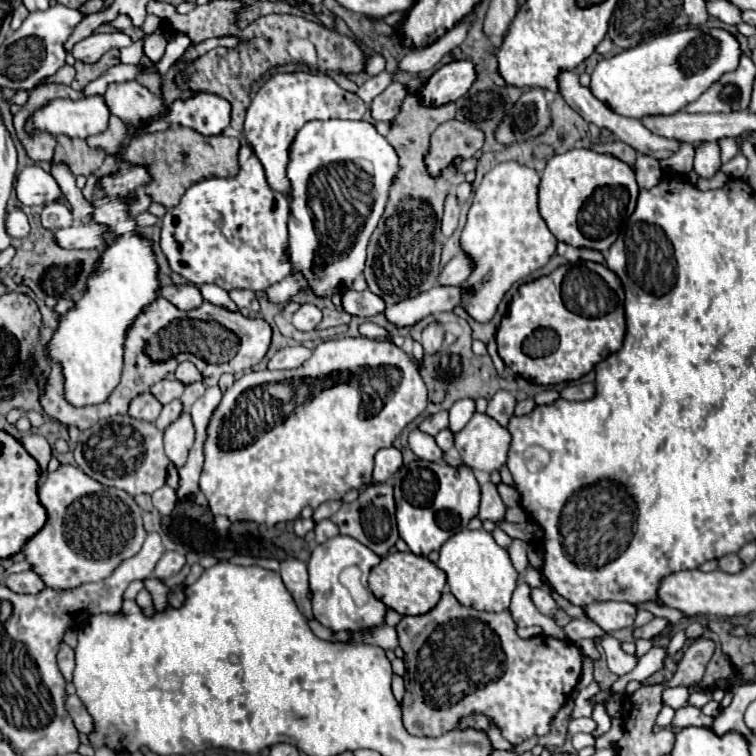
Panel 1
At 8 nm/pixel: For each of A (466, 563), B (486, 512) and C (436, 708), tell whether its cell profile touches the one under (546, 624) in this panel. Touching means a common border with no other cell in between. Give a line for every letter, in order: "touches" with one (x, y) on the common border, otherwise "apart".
A: touches (512, 593)
B: apart
C: touches (511, 617)

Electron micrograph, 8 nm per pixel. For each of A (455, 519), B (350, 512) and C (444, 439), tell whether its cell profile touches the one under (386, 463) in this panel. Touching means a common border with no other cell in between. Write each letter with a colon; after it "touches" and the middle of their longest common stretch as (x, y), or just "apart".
A: touches (396, 473)
B: touches (381, 481)
C: apart

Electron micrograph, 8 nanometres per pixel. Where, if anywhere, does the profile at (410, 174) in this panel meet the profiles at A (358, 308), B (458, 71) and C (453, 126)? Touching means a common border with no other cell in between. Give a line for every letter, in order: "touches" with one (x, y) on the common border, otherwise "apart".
A: touches (378, 296)
B: touches (431, 104)
C: touches (429, 148)

